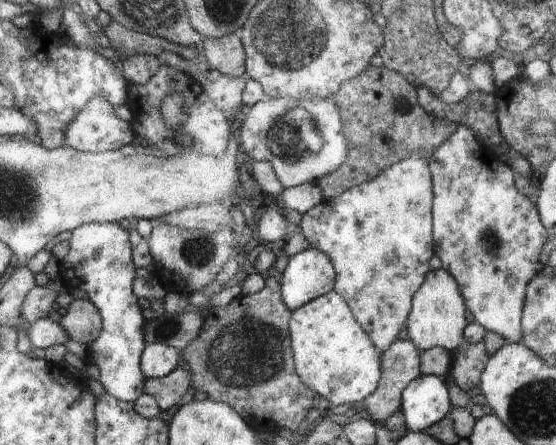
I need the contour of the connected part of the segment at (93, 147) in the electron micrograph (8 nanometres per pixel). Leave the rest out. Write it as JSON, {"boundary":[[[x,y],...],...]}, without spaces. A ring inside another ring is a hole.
{"boundary":[[[104,94],[94,96],[66,130],[65,146],[102,153],[132,145],[130,122],[114,115],[114,108]]]}

